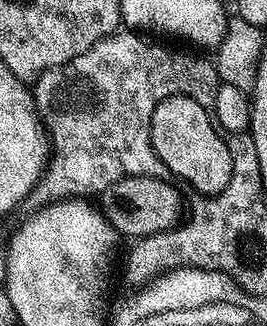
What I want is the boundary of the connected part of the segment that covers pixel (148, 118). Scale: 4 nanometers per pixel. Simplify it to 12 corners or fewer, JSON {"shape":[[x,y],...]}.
{"shape":[[119,29],[33,84],[29,202],[163,174],[153,110],[213,108],[209,58]]}

